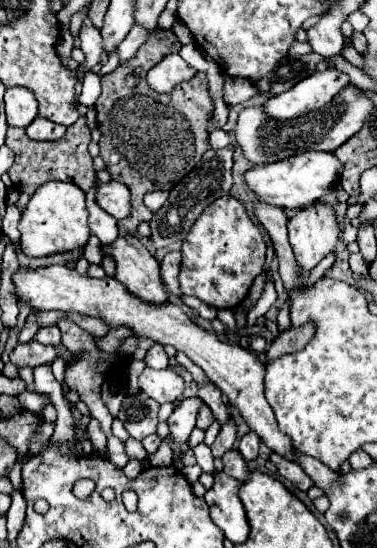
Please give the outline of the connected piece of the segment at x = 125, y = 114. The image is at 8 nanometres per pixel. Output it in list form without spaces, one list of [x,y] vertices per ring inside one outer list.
[[[155,30],[149,34],[147,42],[137,50],[137,54],[115,68],[111,74],[101,78],[101,96],[95,102],[97,110],[97,126],[101,130],[101,140],[99,140],[99,156],[107,164],[107,172],[111,174],[113,180],[123,182],[131,190],[131,214],[129,218],[119,222],[119,234],[121,236],[131,236],[135,234],[137,226],[142,222],[150,222],[153,217],[151,212],[143,202],[143,196],[153,190],[171,190],[177,182],[181,182],[187,172],[199,164],[201,156],[211,148],[209,146],[209,134],[207,134],[207,118],[211,116],[211,96],[207,88],[207,76],[203,72],[197,72],[191,80],[177,84],[169,94],[159,94],[149,88],[145,76],[147,72],[159,64],[167,54],[179,52],[181,44],[175,38],[171,30]]]

